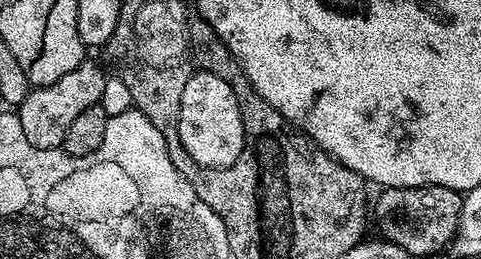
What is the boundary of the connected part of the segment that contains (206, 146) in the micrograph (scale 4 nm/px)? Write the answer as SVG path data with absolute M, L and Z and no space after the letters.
M196 72L184 85L178 120L181 143L196 164L208 168L227 168L240 157L245 144L243 117L235 89L218 73Z

